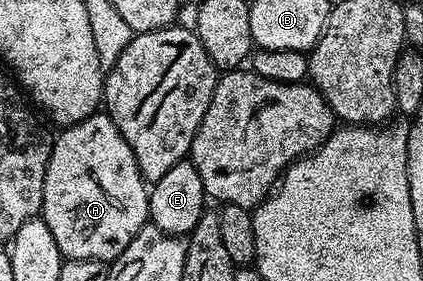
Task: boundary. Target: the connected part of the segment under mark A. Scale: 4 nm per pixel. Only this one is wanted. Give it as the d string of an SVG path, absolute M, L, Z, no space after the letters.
M107 112L94 113L78 124L63 127L59 133L60 135L55 135L52 143L46 180L42 188L42 217L46 228L50 228L54 235L54 244L58 244L65 259L115 263L122 256L122 252L126 252L132 235L137 234L149 221L149 187L140 174L134 152Z

